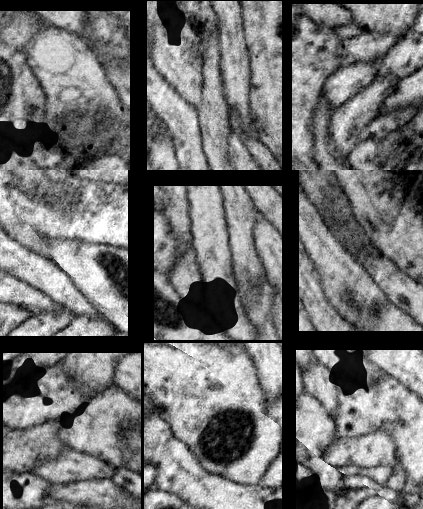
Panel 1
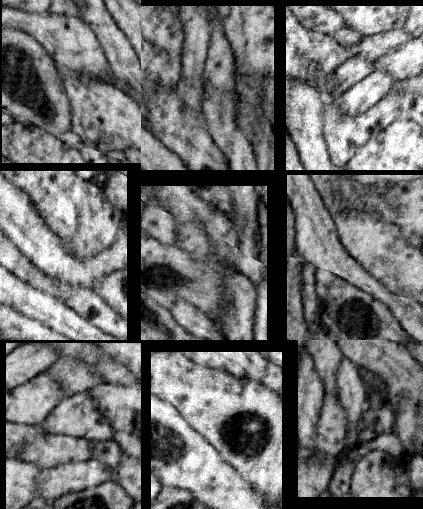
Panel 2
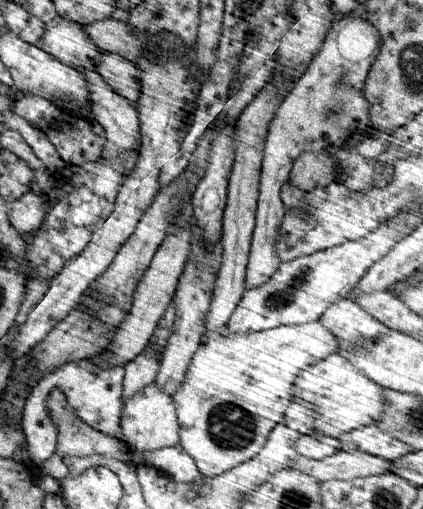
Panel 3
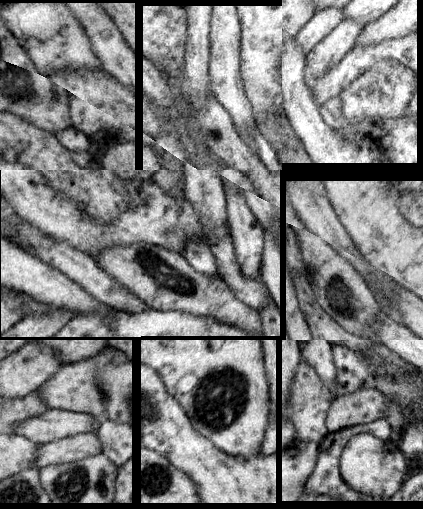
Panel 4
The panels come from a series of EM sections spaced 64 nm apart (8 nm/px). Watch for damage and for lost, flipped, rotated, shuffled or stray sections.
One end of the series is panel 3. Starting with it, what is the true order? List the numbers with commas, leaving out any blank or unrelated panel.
3, 1, 4, 2

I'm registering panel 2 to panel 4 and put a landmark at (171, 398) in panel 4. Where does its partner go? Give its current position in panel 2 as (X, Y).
(192, 433)

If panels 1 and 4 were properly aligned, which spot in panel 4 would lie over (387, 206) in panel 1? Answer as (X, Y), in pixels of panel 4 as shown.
(361, 191)

